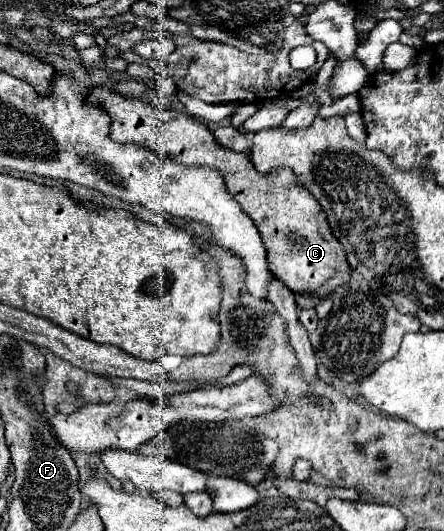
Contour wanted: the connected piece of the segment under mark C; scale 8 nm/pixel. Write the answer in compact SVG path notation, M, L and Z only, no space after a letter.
M289 168L259 176L223 176L227 192L241 204L243 212L255 222L267 248L269 268L295 294L327 296L351 278L343 246L329 232L325 212L319 202L297 184Z

